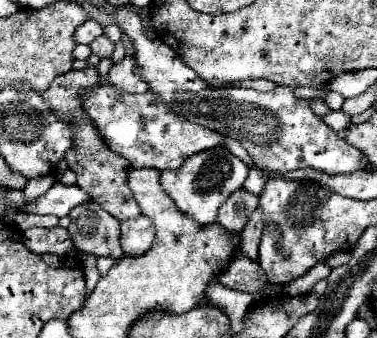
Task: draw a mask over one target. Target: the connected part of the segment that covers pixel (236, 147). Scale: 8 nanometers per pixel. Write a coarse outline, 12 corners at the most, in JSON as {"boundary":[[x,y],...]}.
{"boundary":[[228,139],[226,147],[240,157],[248,167],[254,167],[254,159],[242,147],[238,139]]}

